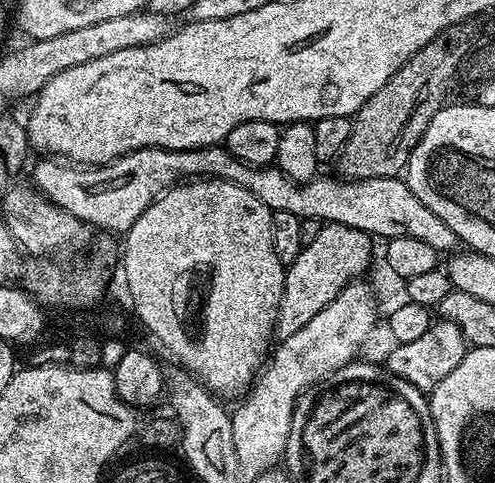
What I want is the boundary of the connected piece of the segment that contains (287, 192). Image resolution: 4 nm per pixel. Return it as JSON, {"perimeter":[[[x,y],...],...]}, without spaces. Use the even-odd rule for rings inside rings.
{"perimeter":[[[225,146],[201,147],[191,151],[173,151],[172,149],[160,149],[159,147],[145,147],[129,151],[126,155],[121,155],[111,163],[99,163],[97,167],[85,165],[75,165],[69,161],[63,161],[58,157],[42,157],[34,167],[33,186],[41,191],[50,202],[56,204],[60,209],[70,211],[72,217],[79,219],[81,223],[89,225],[91,228],[100,227],[104,231],[118,231],[124,233],[152,205],[156,199],[162,196],[163,191],[170,187],[176,187],[183,181],[192,179],[223,179],[232,181],[248,193],[252,193],[264,205],[268,205],[271,211],[283,211],[284,213],[296,213],[299,219],[321,219],[326,223],[339,223],[348,225],[352,229],[360,229],[368,233],[371,237],[377,237],[382,241],[389,241],[396,237],[416,237],[416,241],[424,241],[427,245],[432,245],[439,253],[453,252],[454,246],[459,246],[460,240],[416,193],[406,184],[405,178],[392,176],[372,177],[371,179],[345,179],[335,177],[329,179],[325,173],[310,179],[307,183],[294,183],[292,180],[278,170],[277,166],[250,167],[247,163],[240,162],[232,153],[226,150]]]}

